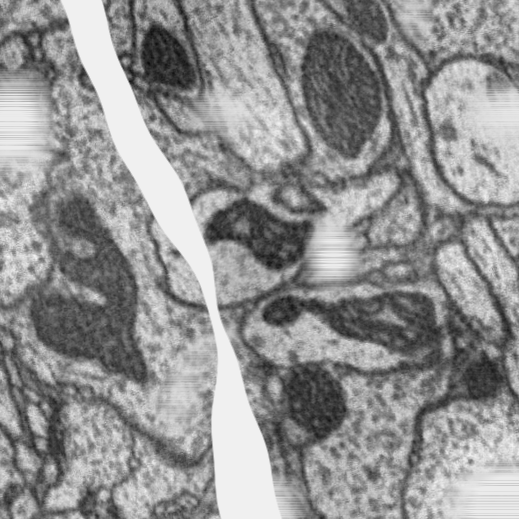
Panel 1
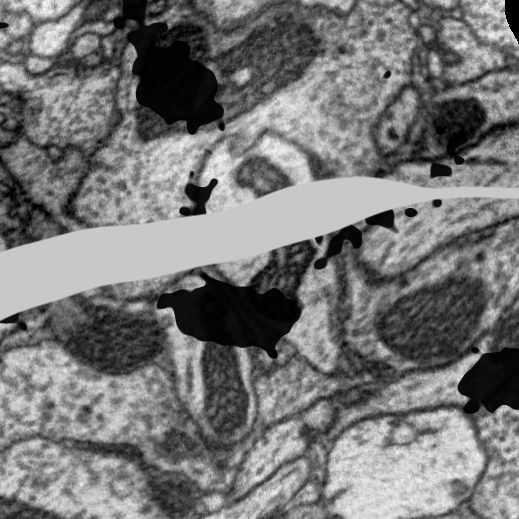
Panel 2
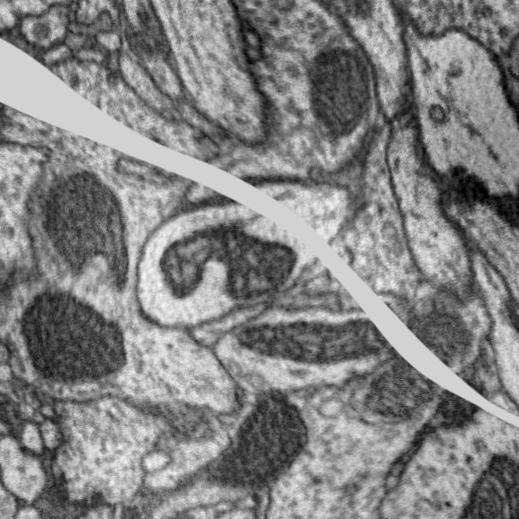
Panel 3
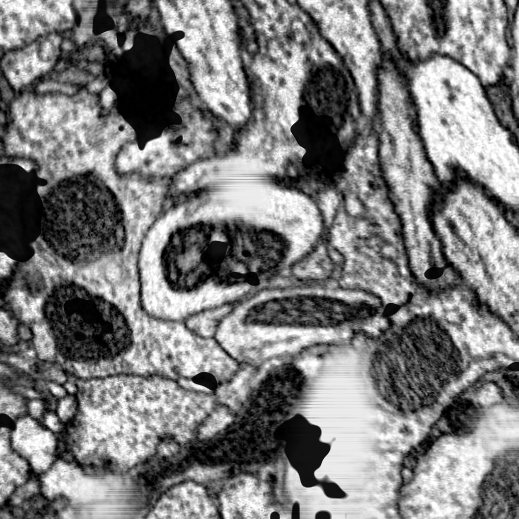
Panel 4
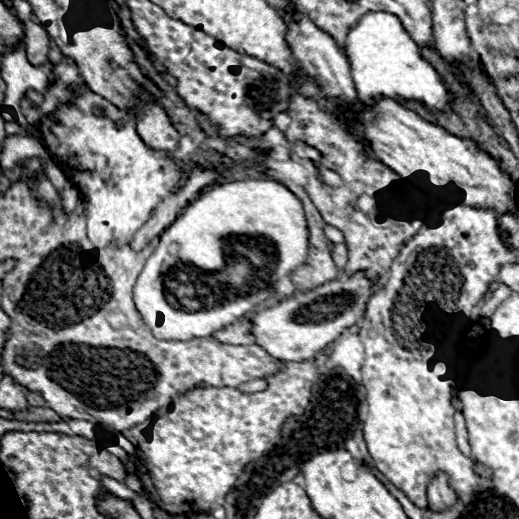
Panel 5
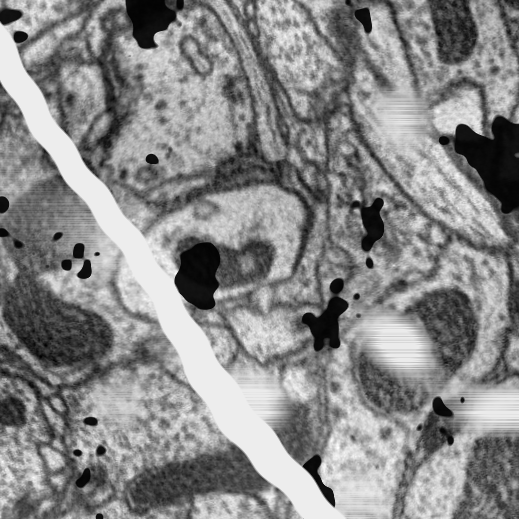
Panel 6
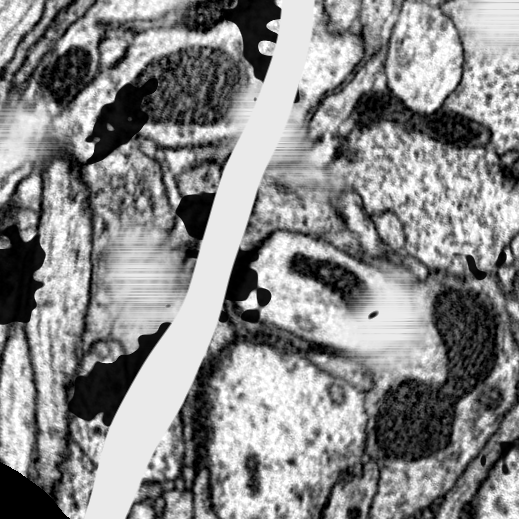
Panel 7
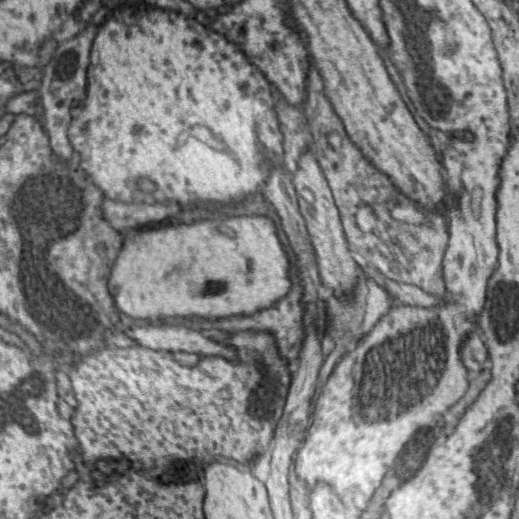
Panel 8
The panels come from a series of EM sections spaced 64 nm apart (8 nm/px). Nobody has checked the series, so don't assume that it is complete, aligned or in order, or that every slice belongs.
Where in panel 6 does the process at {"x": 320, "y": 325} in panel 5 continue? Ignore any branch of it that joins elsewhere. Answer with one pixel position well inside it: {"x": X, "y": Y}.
{"x": 282, "y": 329}

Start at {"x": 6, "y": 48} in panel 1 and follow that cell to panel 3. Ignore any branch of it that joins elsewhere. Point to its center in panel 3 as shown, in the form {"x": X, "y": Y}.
{"x": 52, "y": 27}

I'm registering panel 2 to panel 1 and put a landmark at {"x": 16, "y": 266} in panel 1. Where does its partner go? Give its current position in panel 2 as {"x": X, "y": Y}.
{"x": 223, "y": 9}

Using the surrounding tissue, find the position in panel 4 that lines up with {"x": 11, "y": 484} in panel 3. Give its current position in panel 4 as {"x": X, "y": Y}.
{"x": 22, "y": 451}

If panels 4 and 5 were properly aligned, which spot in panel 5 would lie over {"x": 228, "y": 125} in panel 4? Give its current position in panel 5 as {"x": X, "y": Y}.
{"x": 170, "y": 158}

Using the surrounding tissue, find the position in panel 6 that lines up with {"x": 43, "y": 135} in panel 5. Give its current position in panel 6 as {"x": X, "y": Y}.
{"x": 115, "y": 52}

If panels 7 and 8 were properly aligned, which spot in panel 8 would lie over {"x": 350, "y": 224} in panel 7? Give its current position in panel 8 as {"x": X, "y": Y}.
{"x": 232, "y": 338}

